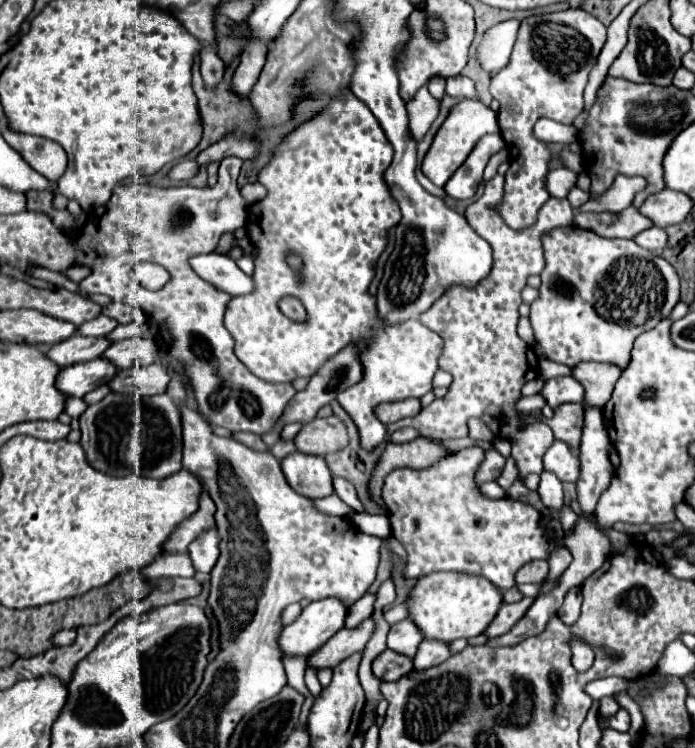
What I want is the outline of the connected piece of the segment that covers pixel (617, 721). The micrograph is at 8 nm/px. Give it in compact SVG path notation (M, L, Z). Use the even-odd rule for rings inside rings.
M621 708L617 714L609 716L609 718L599 718L599 726L601 726L601 728L613 728L613 730L617 730L617 732L629 730L629 724L631 724L629 714L627 714L627 710L623 710L623 708Z

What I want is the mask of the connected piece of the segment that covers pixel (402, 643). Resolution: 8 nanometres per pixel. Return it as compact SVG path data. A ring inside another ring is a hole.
M405 618L391 626L387 636L387 646L399 654L413 658L421 640L423 640L423 634L419 632L419 628L415 628L415 622L411 618Z

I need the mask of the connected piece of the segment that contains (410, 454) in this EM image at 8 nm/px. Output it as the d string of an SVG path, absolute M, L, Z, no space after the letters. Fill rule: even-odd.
M419 436L419 438L411 440L411 442L405 442L405 444L387 442L387 448L381 454L379 466L375 466L373 482L369 484L371 498L375 498L377 504L387 512L387 506L385 506L385 502L381 498L381 490L383 490L383 480L391 470L395 470L395 468L425 470L425 468L437 464L441 458L445 458L449 454L451 454L449 448L441 446L435 440L423 438L423 436Z

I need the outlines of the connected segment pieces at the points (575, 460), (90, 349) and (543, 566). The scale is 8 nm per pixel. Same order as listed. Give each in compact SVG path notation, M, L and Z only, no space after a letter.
M555 440L543 458L545 470L555 472L563 482L577 482L579 478L579 456L563 440Z
M71 336L69 340L63 340L49 348L47 356L55 360L57 366L65 368L77 362L87 362L93 358L99 358L111 342L107 338L89 338L89 336Z
M531 560L527 562L515 576L517 584L527 584L527 582L543 582L547 576L547 562L541 560Z

